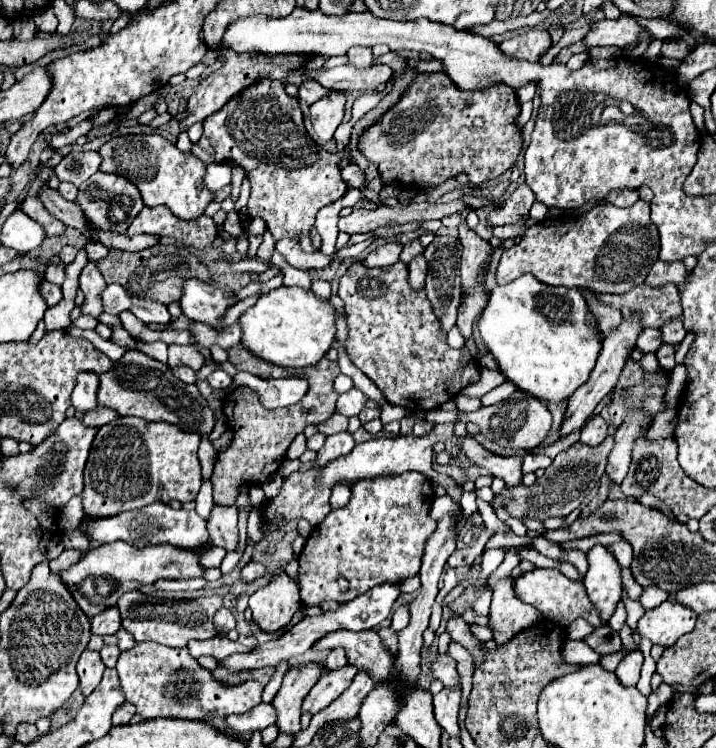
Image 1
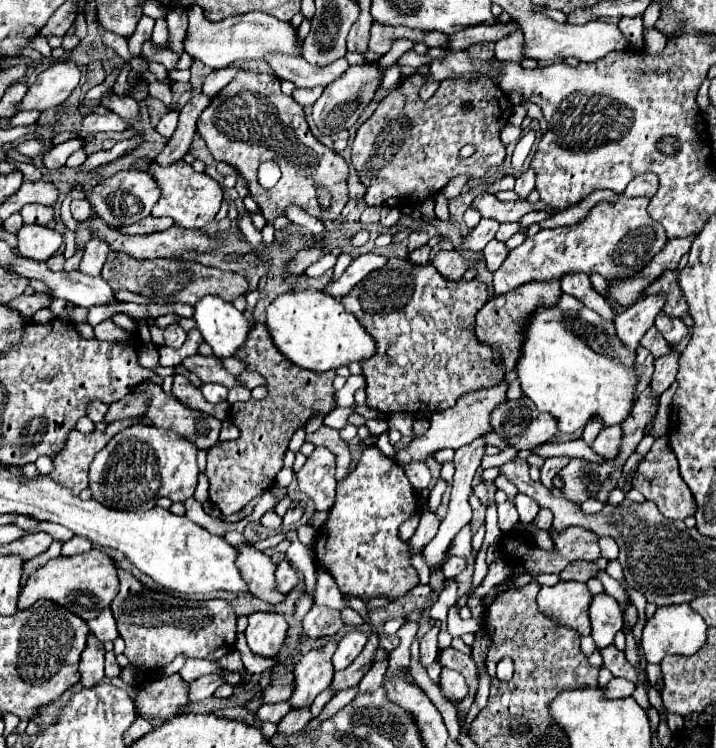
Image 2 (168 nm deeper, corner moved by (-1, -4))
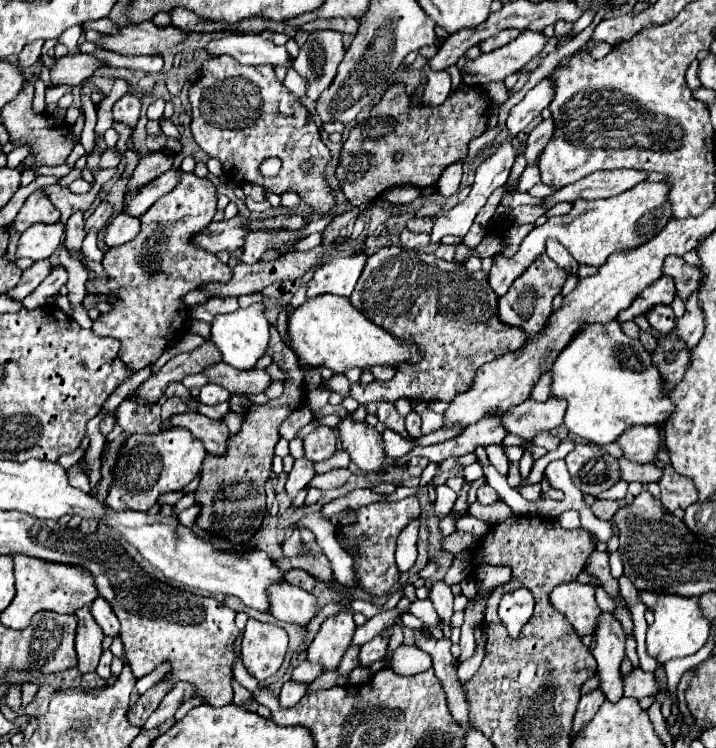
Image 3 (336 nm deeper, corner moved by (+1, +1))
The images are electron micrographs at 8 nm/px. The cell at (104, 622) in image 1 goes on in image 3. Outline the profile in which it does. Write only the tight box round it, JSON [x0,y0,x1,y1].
[90,596,120,638]

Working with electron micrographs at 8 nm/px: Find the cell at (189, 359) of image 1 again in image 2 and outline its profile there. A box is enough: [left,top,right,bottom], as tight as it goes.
[182,355,236,389]

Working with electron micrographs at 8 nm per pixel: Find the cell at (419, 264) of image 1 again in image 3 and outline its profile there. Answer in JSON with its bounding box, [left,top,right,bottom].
[400,228,428,248]

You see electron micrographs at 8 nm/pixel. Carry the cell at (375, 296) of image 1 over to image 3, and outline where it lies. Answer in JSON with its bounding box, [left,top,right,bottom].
[350,246,526,404]

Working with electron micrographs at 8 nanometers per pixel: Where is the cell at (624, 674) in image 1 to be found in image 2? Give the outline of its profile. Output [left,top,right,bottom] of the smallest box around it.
[606,677,636,699]

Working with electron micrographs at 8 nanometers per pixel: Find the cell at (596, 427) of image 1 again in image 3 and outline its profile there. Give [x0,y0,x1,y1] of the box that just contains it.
[618,426,666,464]

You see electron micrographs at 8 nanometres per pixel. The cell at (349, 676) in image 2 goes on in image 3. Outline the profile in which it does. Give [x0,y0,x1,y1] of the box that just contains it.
[360,636,388,666]

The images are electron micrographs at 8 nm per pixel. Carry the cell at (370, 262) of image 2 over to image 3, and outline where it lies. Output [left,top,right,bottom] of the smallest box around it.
[306,254,366,298]

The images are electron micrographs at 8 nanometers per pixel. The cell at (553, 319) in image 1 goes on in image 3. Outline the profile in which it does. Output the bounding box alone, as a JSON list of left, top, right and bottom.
[552,320,674,446]

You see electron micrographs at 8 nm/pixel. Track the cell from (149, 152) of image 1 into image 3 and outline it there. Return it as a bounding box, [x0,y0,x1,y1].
[86,172,232,372]

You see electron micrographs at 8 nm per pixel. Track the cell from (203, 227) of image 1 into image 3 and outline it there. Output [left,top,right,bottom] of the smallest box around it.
[104,214,140,248]

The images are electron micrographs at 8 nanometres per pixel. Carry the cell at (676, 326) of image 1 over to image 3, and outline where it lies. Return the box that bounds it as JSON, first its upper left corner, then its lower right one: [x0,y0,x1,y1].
[646,306,676,334]

